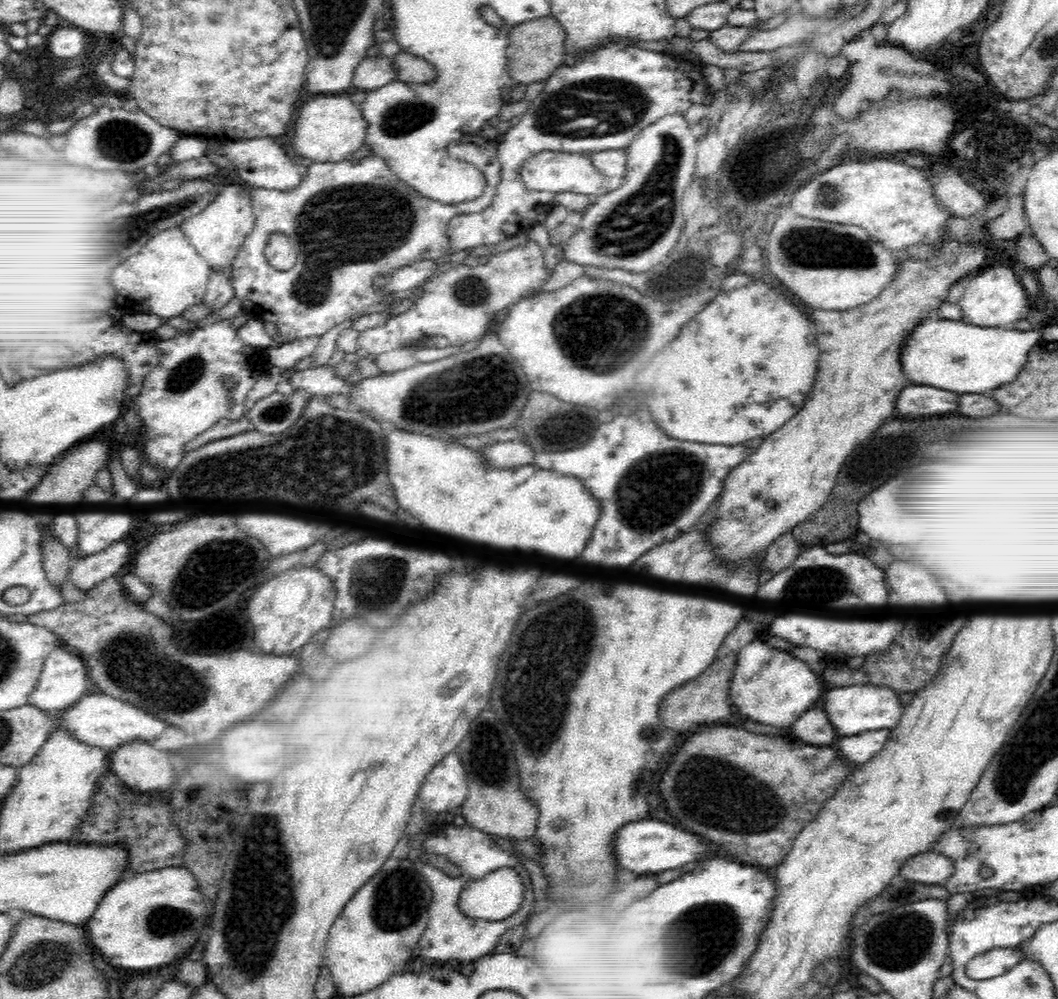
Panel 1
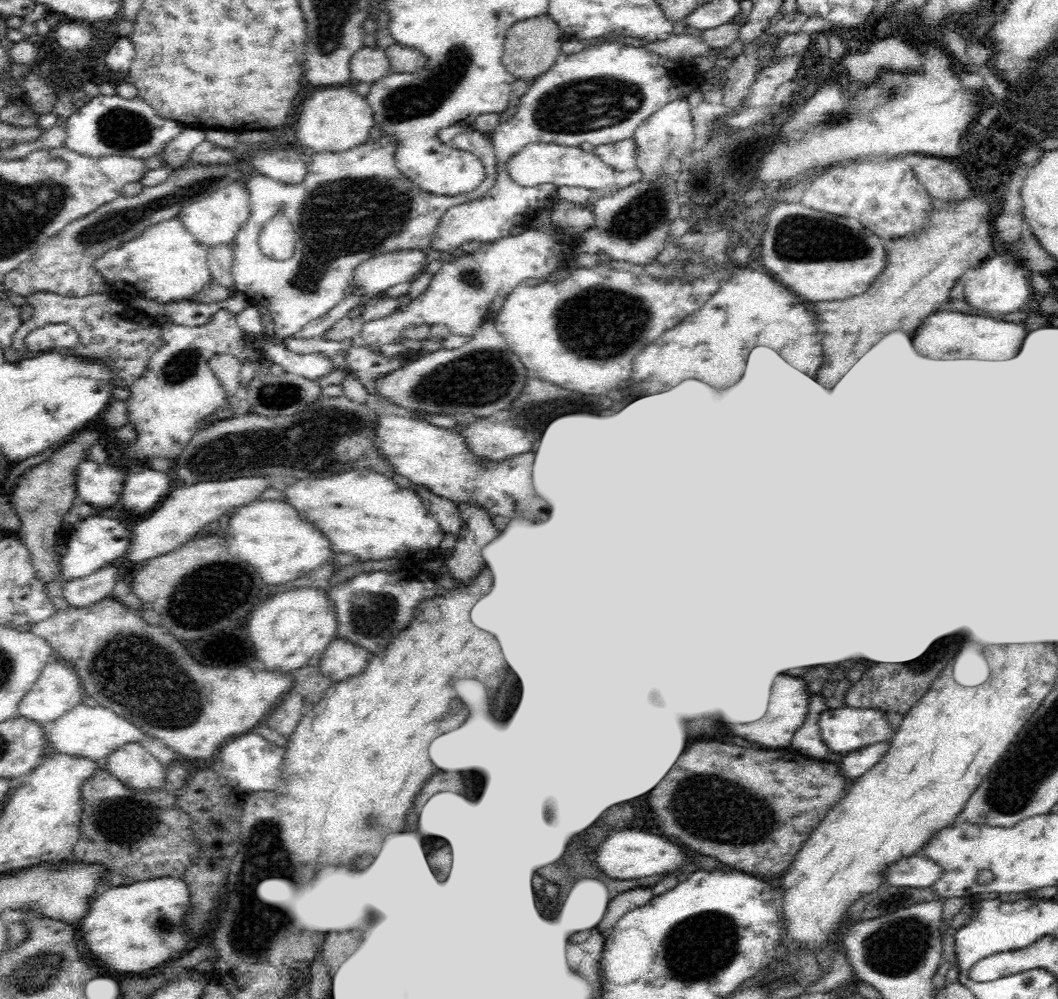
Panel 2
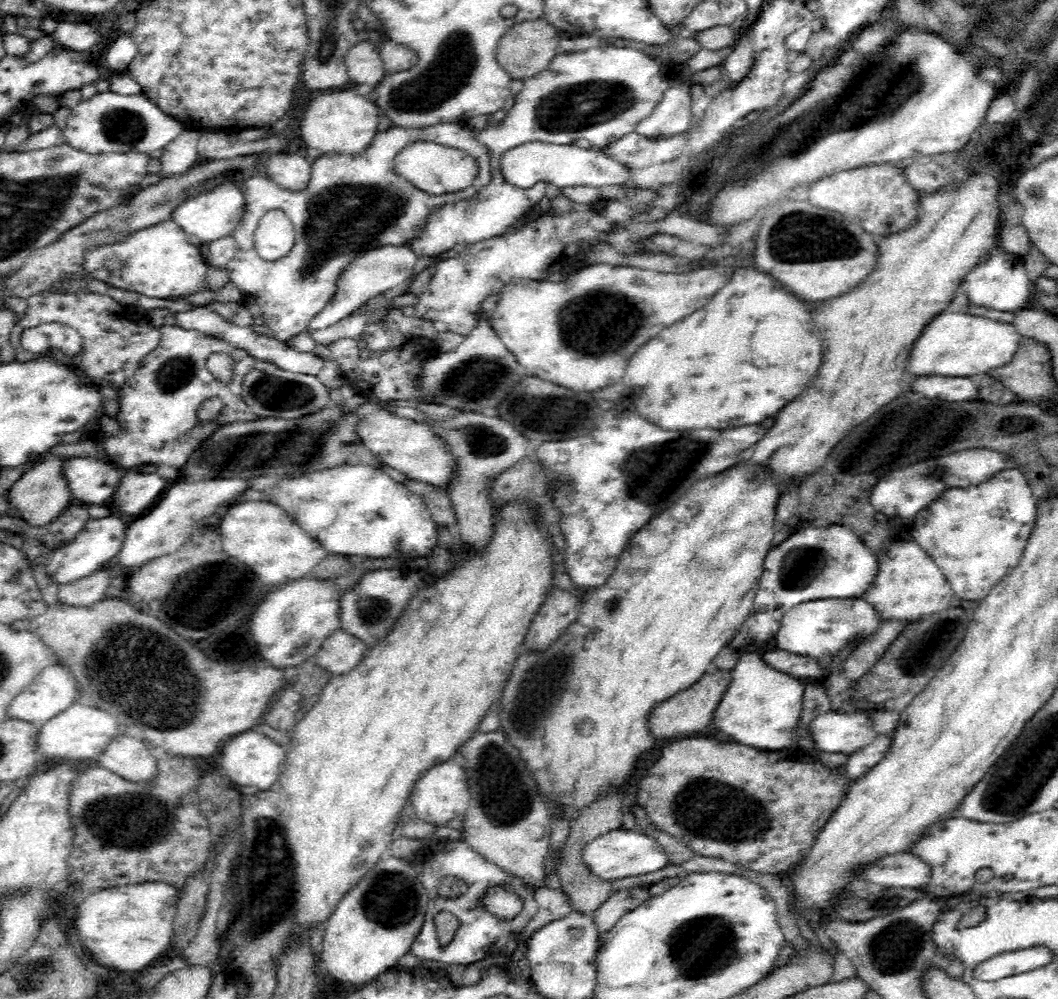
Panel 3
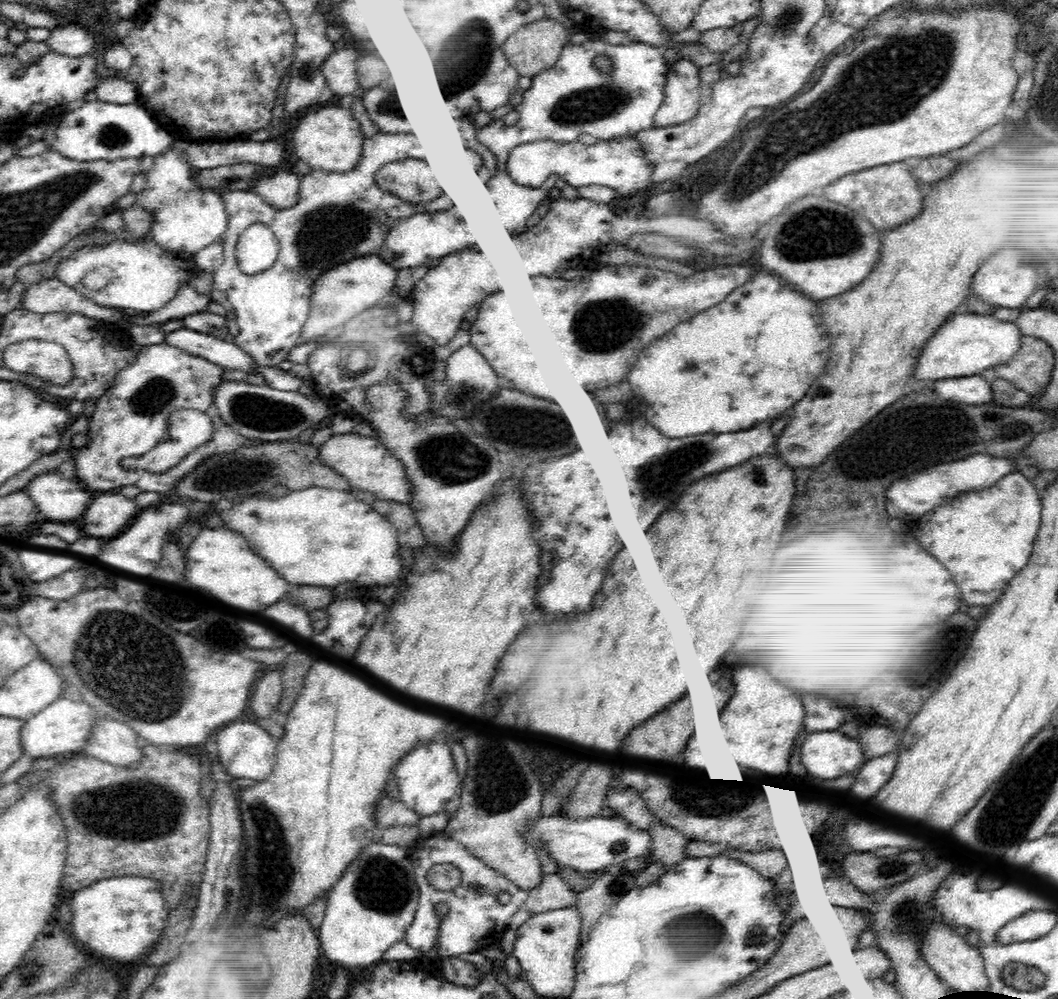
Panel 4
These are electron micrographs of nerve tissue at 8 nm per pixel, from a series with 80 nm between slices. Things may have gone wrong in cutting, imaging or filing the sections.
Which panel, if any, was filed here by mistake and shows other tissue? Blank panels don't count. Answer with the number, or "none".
none

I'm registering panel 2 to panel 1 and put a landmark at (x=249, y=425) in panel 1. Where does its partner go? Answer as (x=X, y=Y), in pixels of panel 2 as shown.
(x=251, y=408)

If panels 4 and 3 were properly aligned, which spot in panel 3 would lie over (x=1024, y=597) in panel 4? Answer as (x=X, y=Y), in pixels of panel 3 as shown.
(x=1013, y=594)

